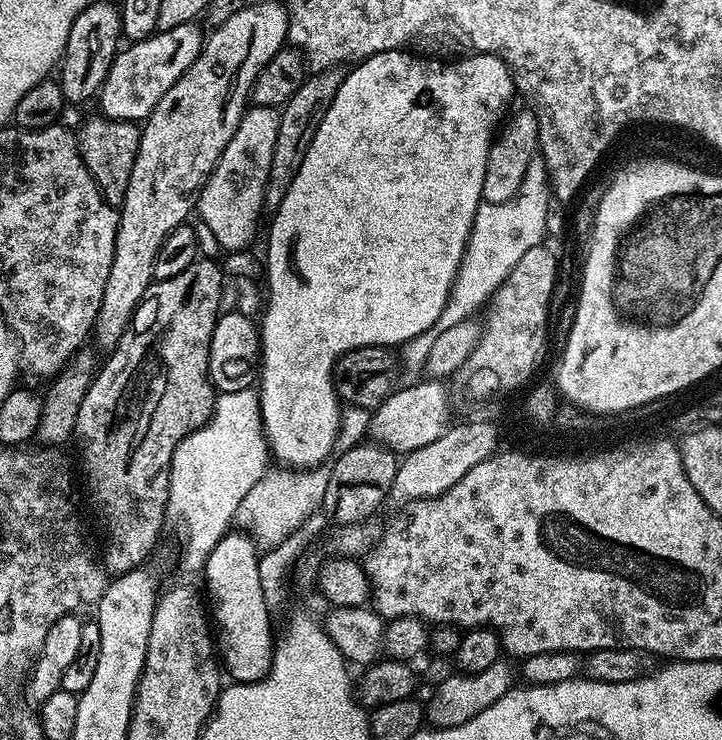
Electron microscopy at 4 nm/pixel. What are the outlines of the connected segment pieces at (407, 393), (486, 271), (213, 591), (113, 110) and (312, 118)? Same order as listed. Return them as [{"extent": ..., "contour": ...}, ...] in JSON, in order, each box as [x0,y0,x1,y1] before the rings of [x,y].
[{"extent":[370,378,450,454],"contour":[[[424,378],[421,384],[412,384],[409,388],[397,387],[391,395],[384,399],[383,403],[377,407],[370,416],[370,436],[377,444],[382,444],[389,448],[391,452],[397,454],[407,454],[418,450],[422,446],[430,446],[450,427],[448,420],[448,392],[443,388],[441,381],[436,378]]]},{"extent":[403,158,549,369],"contour":[[[533,158],[529,162],[516,196],[506,202],[497,204],[481,202],[478,205],[460,269],[456,280],[452,283],[452,292],[448,295],[448,301],[438,322],[434,322],[430,330],[418,334],[418,338],[403,345],[404,360],[410,367],[423,369],[428,363],[430,350],[434,350],[434,342],[440,337],[442,330],[450,330],[450,326],[458,326],[463,320],[475,317],[476,311],[480,307],[480,311],[485,307],[493,293],[510,274],[510,270],[518,266],[518,258],[522,258],[526,250],[534,250],[545,243],[546,210],[549,199],[548,173],[543,163]]]},{"extent":[202,530,274,684],"contour":[[[240,530],[229,531],[210,550],[206,558],[202,575],[204,584],[208,587],[206,600],[210,605],[210,620],[214,625],[214,644],[218,649],[219,659],[222,661],[222,668],[225,673],[232,675],[231,679],[238,684],[249,684],[255,680],[261,680],[272,668],[272,653],[274,651],[274,632],[268,622],[270,615],[269,606],[263,598],[262,585],[257,580],[258,548],[251,536]]]},{"extent":[98,22,206,122],"contour":[[[193,22],[174,26],[170,30],[155,31],[144,40],[129,43],[128,48],[121,47],[112,59],[112,65],[104,84],[100,87],[98,101],[99,111],[110,120],[130,120],[143,122],[158,106],[162,94],[186,74],[186,70],[198,58],[200,47],[206,36],[200,33],[199,23]]]},{"extent":[263,67,345,209],"contour":[[[339,67],[327,68],[321,72],[312,72],[304,78],[298,90],[279,109],[278,138],[274,138],[274,154],[270,158],[270,168],[264,186],[263,207],[276,209],[282,202],[290,182],[294,182],[294,174],[298,174],[298,166],[302,166],[302,158],[310,146],[316,133],[316,127],[322,122],[334,94],[338,94],[338,86],[342,86],[345,73]]]}]

